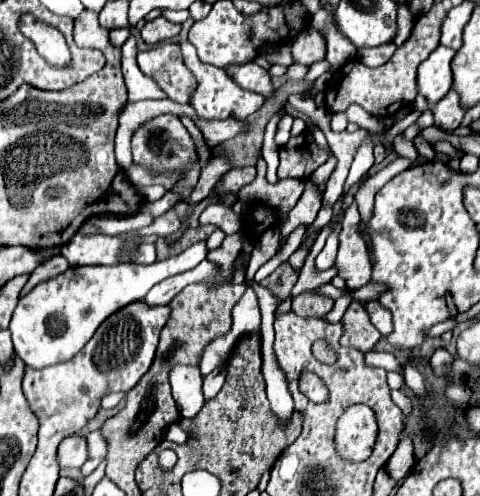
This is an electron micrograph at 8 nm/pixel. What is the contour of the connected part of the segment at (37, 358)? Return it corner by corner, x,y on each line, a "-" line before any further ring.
205,241
191,245
177,257
157,261
151,265
139,263
117,263
117,265
87,265
69,267
65,273
35,285
27,295
19,297
9,323
13,349
17,357
31,369
43,369
47,365
69,361
77,355
83,345
93,337
97,327
127,303
141,301
147,291
159,281
185,273
197,267
207,255

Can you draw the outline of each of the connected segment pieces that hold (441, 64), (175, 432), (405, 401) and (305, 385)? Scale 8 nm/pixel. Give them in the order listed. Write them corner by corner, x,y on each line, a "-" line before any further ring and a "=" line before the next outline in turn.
439,45
427,61
419,65
417,83
419,93
425,95
425,99
433,105
439,99
443,99
451,91
451,59
455,57
455,51
=
179,427
179,429
167,429
167,433
165,433
165,439
173,441
173,443
179,443
179,445
187,443
189,437
191,437
191,431
183,429
183,427
=
399,390
391,391
393,402
402,410
404,416
408,416
412,411
411,399
=
315,373
299,375
299,391
303,391
303,395
307,395
307,399
315,403
327,401
327,385
321,379
317,379

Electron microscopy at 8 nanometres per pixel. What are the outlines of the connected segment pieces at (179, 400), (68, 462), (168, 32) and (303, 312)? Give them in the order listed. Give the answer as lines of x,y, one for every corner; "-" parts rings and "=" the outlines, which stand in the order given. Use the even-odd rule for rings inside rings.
174,367
169,373
171,392
181,417
195,419
205,405
201,391
201,373
197,367
=
71,435
59,445
59,465
61,467
81,467
87,461
87,439
81,435
=
159,17
159,19
155,19
155,21
149,21
149,23
141,29
141,37
143,37
145,43
155,45
155,43
161,43
161,41
165,41
165,39
175,37
179,31
181,31
181,25
175,25
175,23
167,21
165,17
=
303,293
293,299
291,311
301,317
325,317
333,307
333,299
317,293

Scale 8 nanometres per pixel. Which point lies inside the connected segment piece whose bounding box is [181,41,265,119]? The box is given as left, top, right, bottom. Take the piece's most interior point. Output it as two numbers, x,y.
217,97

